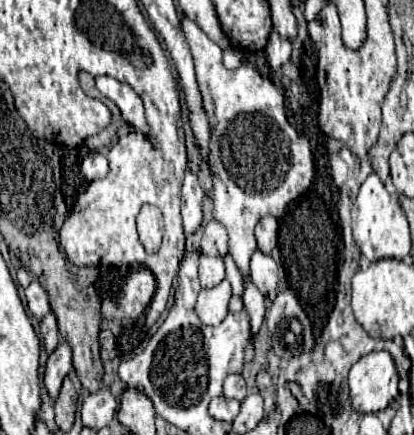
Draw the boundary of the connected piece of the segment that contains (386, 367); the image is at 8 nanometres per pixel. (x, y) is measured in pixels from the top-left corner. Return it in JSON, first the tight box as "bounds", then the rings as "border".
{"bounds":[349,352,397,414],"border":[[[371,352],[361,358],[349,372],[351,406],[359,414],[377,414],[397,396],[397,370],[389,352]]]}

